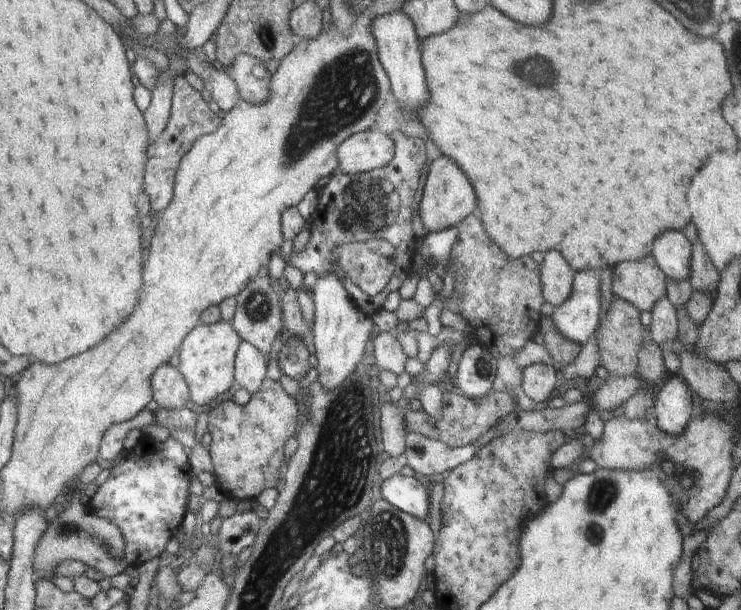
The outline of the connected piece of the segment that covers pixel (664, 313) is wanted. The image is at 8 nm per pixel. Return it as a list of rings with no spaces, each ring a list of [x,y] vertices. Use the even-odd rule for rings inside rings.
[[[664,296],[656,302],[652,314],[652,322],[647,329],[647,335],[650,335],[658,346],[672,342],[672,340],[675,341],[678,334],[676,306]]]

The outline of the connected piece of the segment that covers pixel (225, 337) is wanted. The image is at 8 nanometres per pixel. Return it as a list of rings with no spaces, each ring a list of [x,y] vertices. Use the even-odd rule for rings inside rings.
[[[224,320],[214,324],[198,324],[192,332],[186,334],[175,363],[188,384],[191,406],[198,410],[205,408],[235,383],[235,354],[241,341],[230,322]]]

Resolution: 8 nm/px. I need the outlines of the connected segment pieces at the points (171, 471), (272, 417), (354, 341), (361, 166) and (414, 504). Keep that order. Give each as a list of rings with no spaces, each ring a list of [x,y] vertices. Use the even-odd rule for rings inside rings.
[[[143,435],[138,444],[127,453],[124,462],[119,466],[112,467],[108,480],[100,485],[99,490],[91,496],[90,500],[90,510],[101,518],[113,521],[119,527],[125,541],[125,568],[129,565],[136,567],[140,563],[161,557],[168,542],[181,528],[189,502],[192,467],[187,460],[184,446],[180,442],[168,438],[166,452],[164,452],[164,450],[158,450],[154,442],[155,440],[150,435]]]
[[[266,376],[262,386],[256,394],[251,395],[249,402],[243,406],[233,399],[224,400],[209,410],[208,432],[212,435],[212,444],[209,454],[214,470],[216,471],[216,485],[226,498],[235,500],[251,500],[266,488],[278,488],[281,467],[285,465],[283,449],[290,437],[296,438],[301,425],[301,411],[296,399],[290,396],[279,381]]]
[[[327,272],[326,276],[316,278],[311,289],[314,304],[314,324],[311,331],[318,360],[317,381],[328,390],[342,387],[342,382],[362,365],[366,342],[376,331],[373,320],[355,305],[354,299],[344,290],[340,279],[342,277],[338,274]]]
[[[377,127],[349,136],[336,150],[338,156],[338,168],[335,172],[342,174],[360,174],[367,170],[386,166],[394,156],[394,142],[386,133],[380,132]]]
[[[398,473],[385,480],[382,482],[382,498],[418,520],[428,522],[430,519],[430,494],[424,483],[419,483],[415,477]]]

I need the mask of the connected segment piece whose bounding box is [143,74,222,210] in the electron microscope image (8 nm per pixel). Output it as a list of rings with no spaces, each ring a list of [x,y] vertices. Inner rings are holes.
[[[184,74],[176,75],[171,98],[171,111],[166,128],[147,148],[143,180],[144,190],[152,202],[152,210],[164,210],[168,206],[168,202],[172,200],[176,171],[180,161],[184,158],[184,154],[192,148],[198,138],[202,138],[204,134],[216,132],[220,128],[220,124],[222,124],[221,118],[210,110],[208,103],[202,99],[200,92],[186,81]]]

